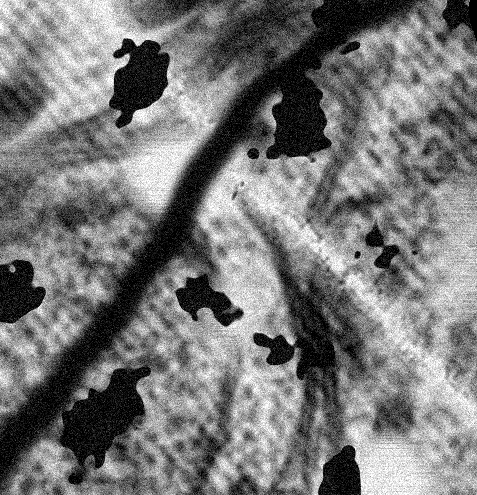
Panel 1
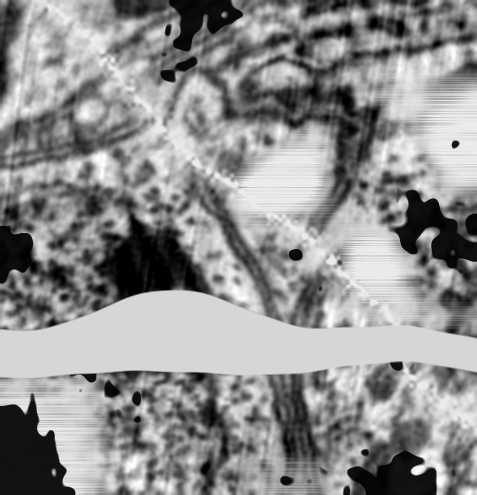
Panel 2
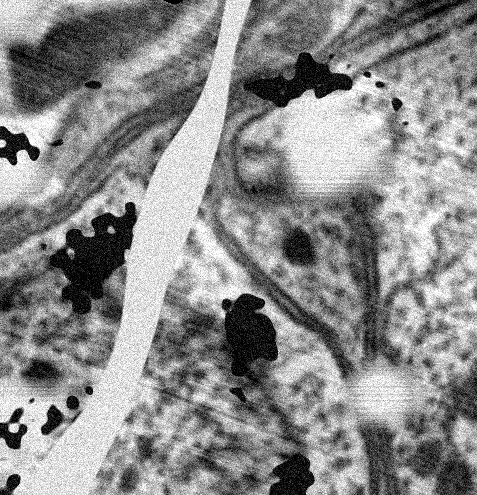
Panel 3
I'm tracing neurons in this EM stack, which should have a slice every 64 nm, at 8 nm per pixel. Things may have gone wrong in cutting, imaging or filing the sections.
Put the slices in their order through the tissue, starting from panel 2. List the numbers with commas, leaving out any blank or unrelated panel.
2, 1, 3

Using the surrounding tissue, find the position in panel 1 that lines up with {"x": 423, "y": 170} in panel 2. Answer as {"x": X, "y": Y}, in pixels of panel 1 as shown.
{"x": 433, "y": 117}

